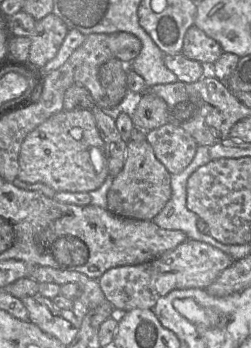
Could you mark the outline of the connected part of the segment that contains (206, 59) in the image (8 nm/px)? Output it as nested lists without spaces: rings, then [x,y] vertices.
[[[195,24],[186,32],[182,52],[189,59],[210,67],[223,53],[221,45]]]

